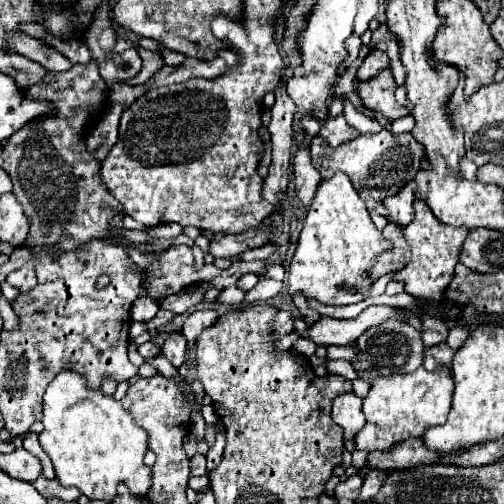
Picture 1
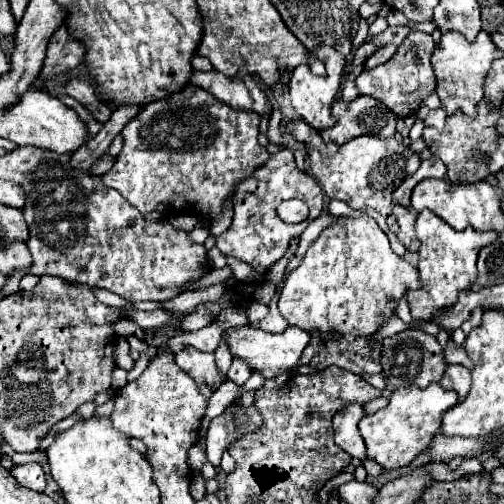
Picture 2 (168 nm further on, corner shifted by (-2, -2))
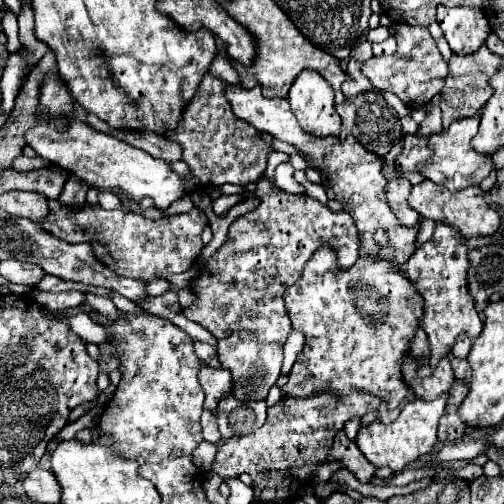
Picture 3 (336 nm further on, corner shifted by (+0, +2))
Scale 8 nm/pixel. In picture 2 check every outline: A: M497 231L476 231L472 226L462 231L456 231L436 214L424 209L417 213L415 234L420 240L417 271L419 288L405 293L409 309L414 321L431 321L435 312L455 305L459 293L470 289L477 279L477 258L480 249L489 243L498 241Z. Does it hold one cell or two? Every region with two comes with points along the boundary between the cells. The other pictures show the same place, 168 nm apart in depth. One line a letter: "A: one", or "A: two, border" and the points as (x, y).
A: one

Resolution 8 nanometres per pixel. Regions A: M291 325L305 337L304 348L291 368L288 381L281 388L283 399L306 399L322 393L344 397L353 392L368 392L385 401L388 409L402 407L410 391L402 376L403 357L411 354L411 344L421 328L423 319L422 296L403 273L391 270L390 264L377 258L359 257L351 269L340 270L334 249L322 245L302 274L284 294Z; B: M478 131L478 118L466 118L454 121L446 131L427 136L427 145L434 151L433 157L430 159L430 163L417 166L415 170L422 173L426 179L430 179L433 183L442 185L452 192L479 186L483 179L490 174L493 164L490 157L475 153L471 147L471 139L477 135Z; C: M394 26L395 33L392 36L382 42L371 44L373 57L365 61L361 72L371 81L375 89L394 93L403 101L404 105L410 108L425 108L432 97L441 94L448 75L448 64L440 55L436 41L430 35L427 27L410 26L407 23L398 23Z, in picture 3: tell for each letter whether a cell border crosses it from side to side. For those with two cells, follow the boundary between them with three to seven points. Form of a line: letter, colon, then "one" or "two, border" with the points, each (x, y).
A: one
B: one
C: two, border (392, 36), (396, 41), (394, 52), (389, 55), (373, 56)

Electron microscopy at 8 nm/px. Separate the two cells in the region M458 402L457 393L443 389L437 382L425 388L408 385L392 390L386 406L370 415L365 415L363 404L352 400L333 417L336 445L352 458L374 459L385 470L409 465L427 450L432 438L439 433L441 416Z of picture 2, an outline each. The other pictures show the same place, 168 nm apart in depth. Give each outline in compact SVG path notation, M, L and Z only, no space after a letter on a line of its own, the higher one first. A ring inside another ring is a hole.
M437 382L425 388L408 385L392 390L385 407L378 409L374 414L365 415L358 422L367 457L374 459L385 470L409 465L417 455L427 450L432 438L439 433L441 416L458 402L457 393L443 389Z
M352 400L335 413L333 428L336 445L352 458L365 460L367 449L358 430L358 422L362 417L365 417L363 404Z

